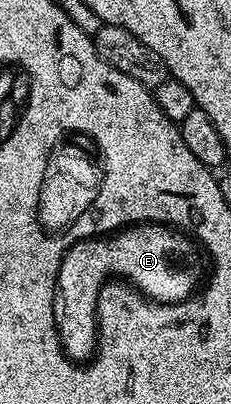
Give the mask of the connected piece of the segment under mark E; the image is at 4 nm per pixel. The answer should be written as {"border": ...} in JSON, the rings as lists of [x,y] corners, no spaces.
{"border":[[[137,223],[108,236],[71,242],[56,271],[52,308],[60,346],[65,353],[75,354],[76,329],[97,324],[96,304],[110,279],[131,285],[150,301],[175,303],[189,300],[201,288],[205,277],[206,257],[201,246],[187,232],[163,223]]]}

